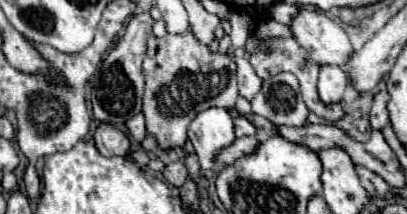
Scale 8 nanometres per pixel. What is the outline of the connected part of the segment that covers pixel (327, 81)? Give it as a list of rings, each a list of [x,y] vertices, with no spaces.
[[[322,65],[320,67],[318,93],[320,93],[322,103],[326,103],[326,105],[340,103],[346,85],[348,85],[348,75],[340,67],[336,67],[336,65]]]

